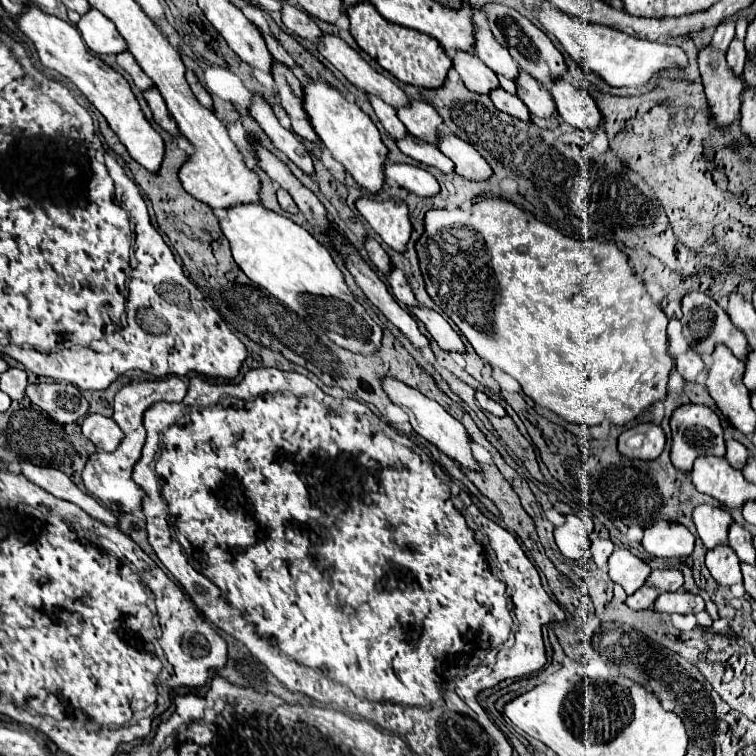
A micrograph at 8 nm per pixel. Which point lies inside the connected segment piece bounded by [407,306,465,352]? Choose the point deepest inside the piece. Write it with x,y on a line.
437,326

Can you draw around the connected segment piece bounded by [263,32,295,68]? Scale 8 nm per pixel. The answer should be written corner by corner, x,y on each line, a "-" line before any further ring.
263,32
263,38
265,38
265,42
267,42
267,48
269,48
269,52
271,52
271,56
275,58
275,60
279,60
279,62
283,62
285,66
289,66
289,68
293,68
295,66
295,60
287,54
287,50
267,32

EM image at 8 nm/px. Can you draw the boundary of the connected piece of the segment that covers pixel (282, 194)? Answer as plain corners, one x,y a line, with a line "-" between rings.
279,188
279,190
277,190
277,198
279,198
279,204
281,204
281,208
283,208
285,212
289,212
289,214
297,214
297,212
299,212
297,204
293,202
293,198
291,198
291,194
289,194
287,190

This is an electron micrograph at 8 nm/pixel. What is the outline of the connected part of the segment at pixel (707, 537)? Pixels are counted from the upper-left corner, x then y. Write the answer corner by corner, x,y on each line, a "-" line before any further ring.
699,504
693,510
693,522
697,526
697,532
703,544
707,548
715,548
723,540
727,540
729,524
733,522
733,518
725,508
717,508
711,504

